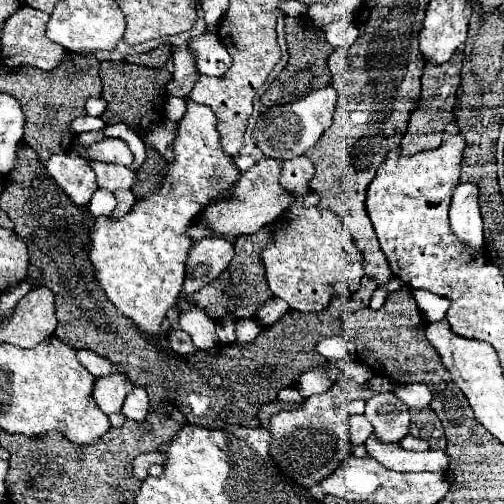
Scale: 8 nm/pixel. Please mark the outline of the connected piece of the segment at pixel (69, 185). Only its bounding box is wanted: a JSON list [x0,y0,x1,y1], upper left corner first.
[46,151,98,207]

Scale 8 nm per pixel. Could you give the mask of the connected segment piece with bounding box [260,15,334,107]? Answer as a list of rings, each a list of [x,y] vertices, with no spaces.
[[[308,15],[286,17],[286,43],[288,43],[290,61],[282,69],[282,73],[270,83],[266,93],[260,97],[264,107],[272,107],[276,103],[282,105],[282,103],[296,101],[314,89],[330,85],[330,69],[328,69],[326,61],[328,61],[330,53],[334,51],[334,47],[328,45],[328,41],[324,39],[324,31],[318,29]]]

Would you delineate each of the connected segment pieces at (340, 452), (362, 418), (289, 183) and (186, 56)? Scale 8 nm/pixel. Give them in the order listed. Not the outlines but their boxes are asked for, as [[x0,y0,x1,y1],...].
[[270,377,376,489],[350,415,372,445],[280,155,314,199],[166,45,200,97]]

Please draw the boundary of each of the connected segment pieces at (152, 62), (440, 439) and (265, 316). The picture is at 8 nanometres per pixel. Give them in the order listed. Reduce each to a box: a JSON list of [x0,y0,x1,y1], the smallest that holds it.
[[126,45,172,67],[410,407,446,451],[256,297,290,327]]

